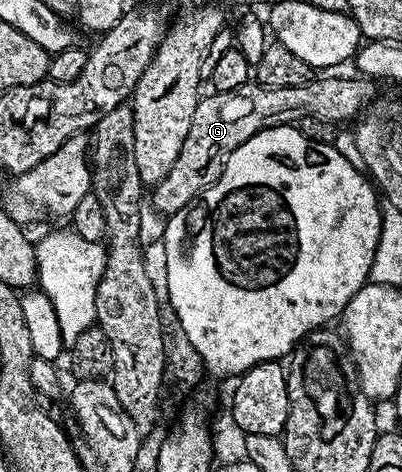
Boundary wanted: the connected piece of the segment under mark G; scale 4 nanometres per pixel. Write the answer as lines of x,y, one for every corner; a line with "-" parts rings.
323,74
320,75
323,76
320,80
318,77
312,79
310,84
292,88
265,88
258,82
251,82
245,90
212,91
211,96
204,95
193,114
193,122
189,126
189,134
181,146
177,162
173,162
169,174
165,174
165,178
154,185
152,192
155,193
151,196
151,204
160,212
160,217
172,216
174,212
180,212
182,208
200,199
210,184
218,182
233,150
249,142
249,138
261,130
291,126
307,116
315,116
339,126
342,125
342,120
354,121
376,103
376,81
370,78
346,80
343,76
335,75
339,74

